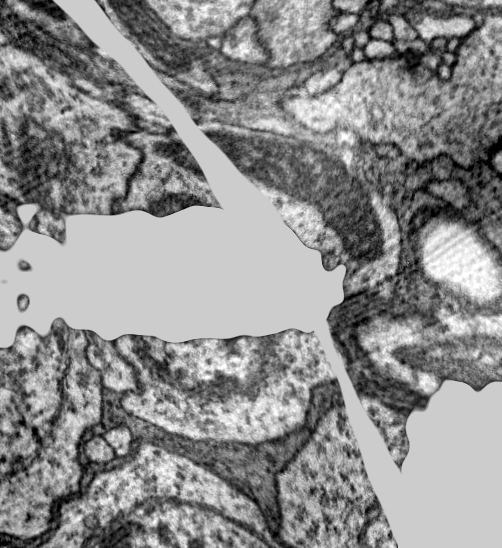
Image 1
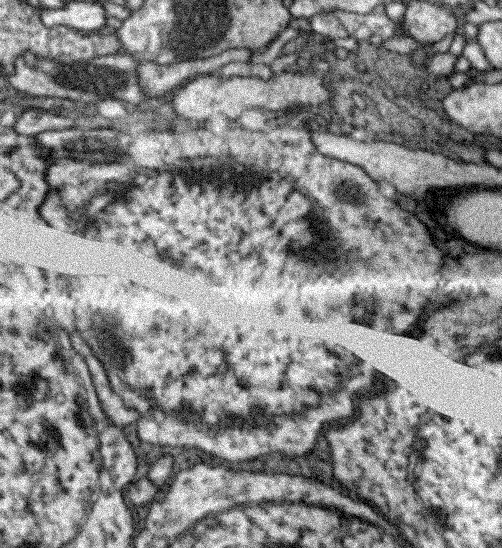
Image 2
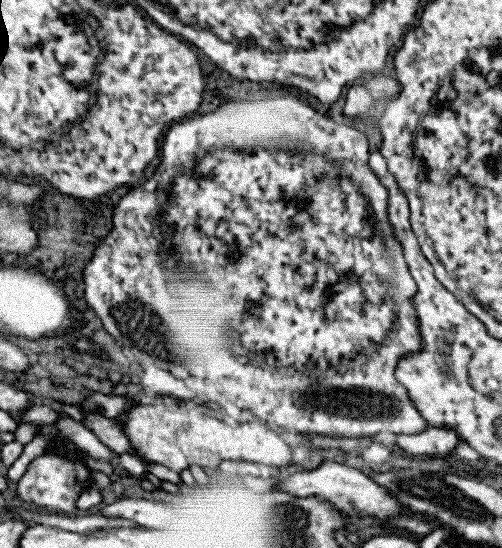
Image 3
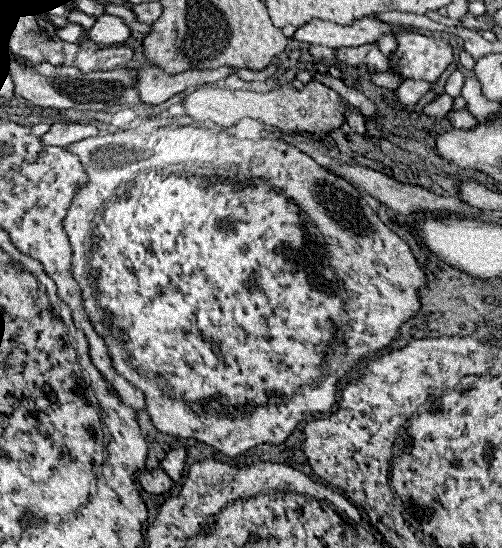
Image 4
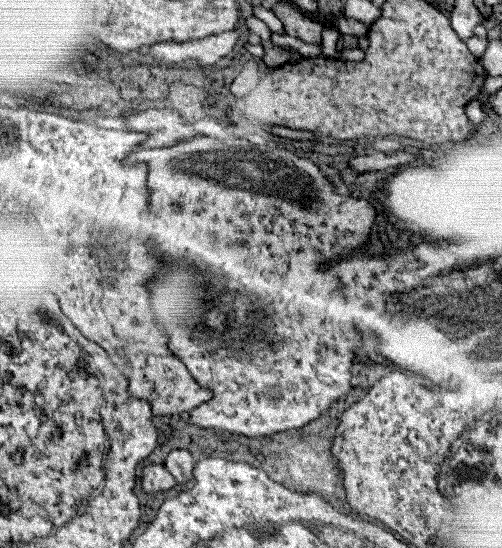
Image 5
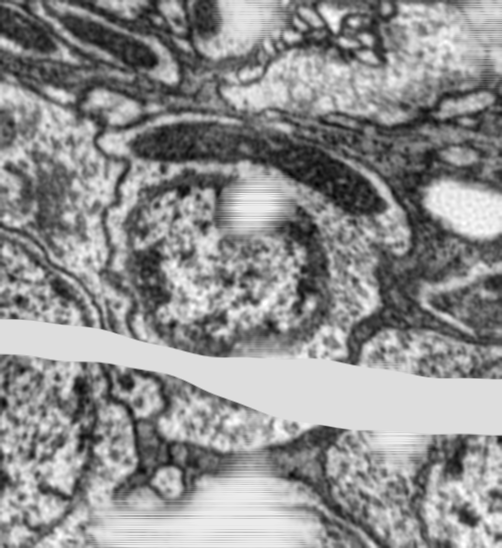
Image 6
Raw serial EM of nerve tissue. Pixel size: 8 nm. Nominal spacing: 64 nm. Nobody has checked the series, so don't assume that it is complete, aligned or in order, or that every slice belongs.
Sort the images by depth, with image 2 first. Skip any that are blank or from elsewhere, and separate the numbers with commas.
2, 4, 3, 6, 1, 5

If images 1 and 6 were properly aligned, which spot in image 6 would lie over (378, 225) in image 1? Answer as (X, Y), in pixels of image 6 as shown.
(353, 177)

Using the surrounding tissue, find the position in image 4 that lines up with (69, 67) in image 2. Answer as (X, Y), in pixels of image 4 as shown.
(89, 80)

